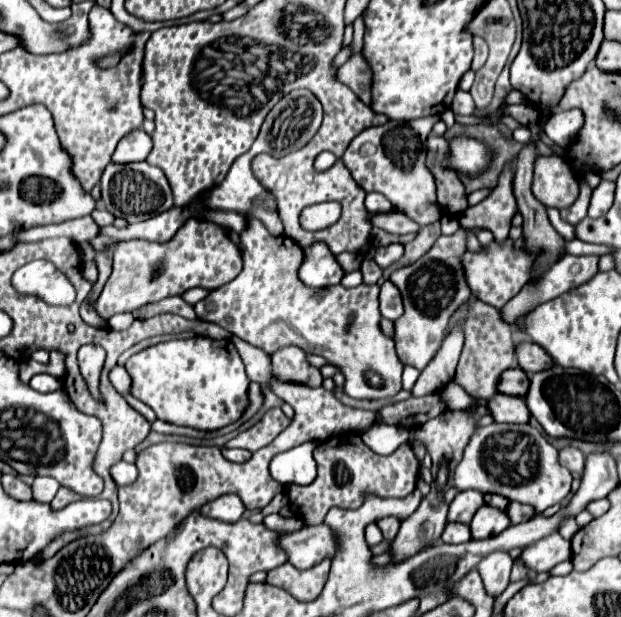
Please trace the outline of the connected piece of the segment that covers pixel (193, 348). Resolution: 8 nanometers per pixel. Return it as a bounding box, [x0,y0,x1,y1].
[126,336,250,432]

